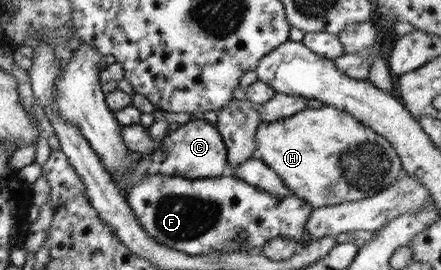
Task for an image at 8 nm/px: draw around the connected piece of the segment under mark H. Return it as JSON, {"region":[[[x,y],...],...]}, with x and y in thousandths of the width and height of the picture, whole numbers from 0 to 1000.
{"region":[[[746,389],[687,404],[624,448],[587,448],[578,478],[574,574],[642,667],[660,722],[687,737],[707,774],[837,733],[868,704],[878,681],[873,659],[882,652],[880,630],[905,615],[905,585],[871,504],[846,489],[800,426]]]}

